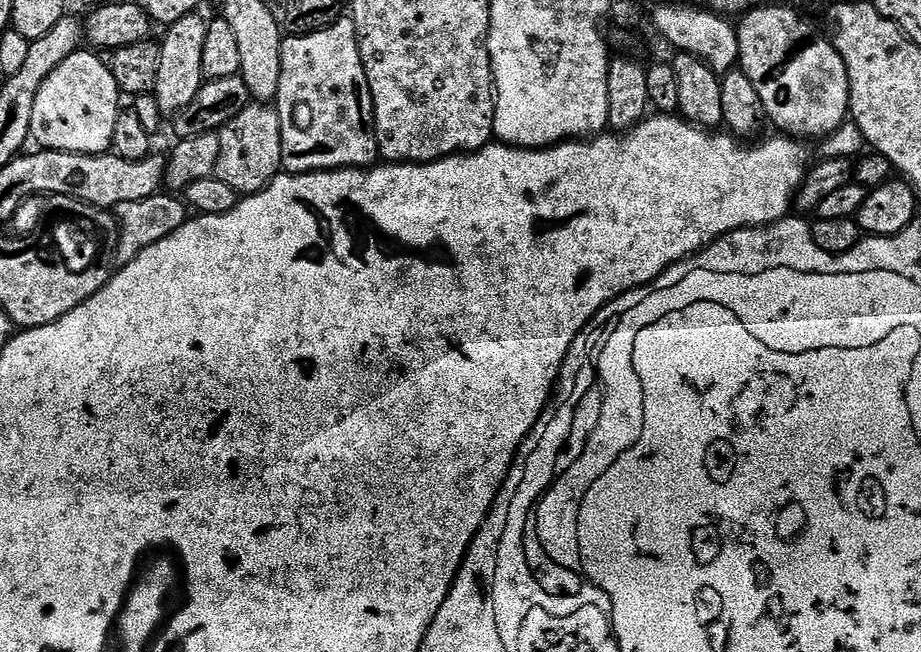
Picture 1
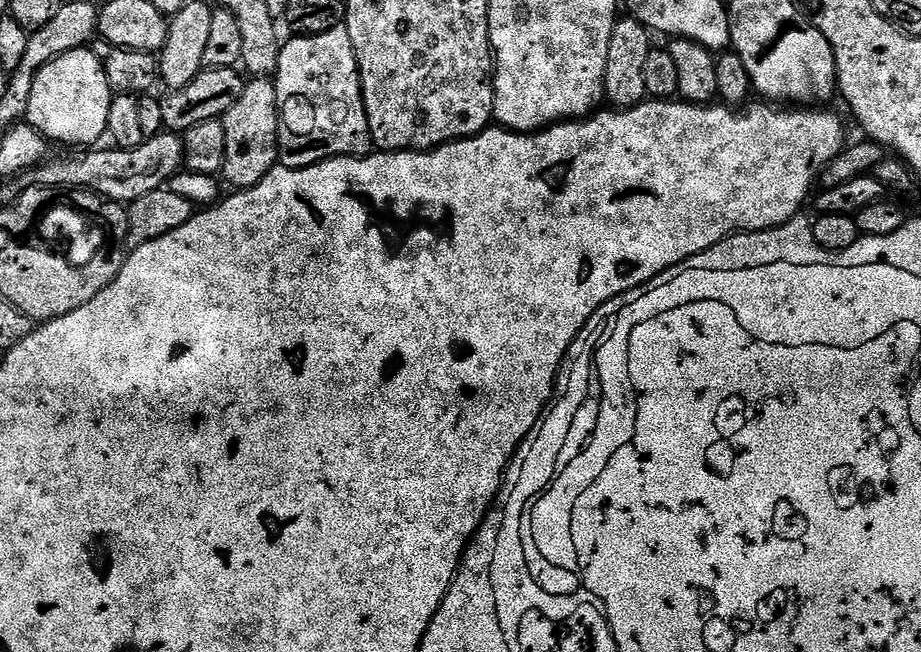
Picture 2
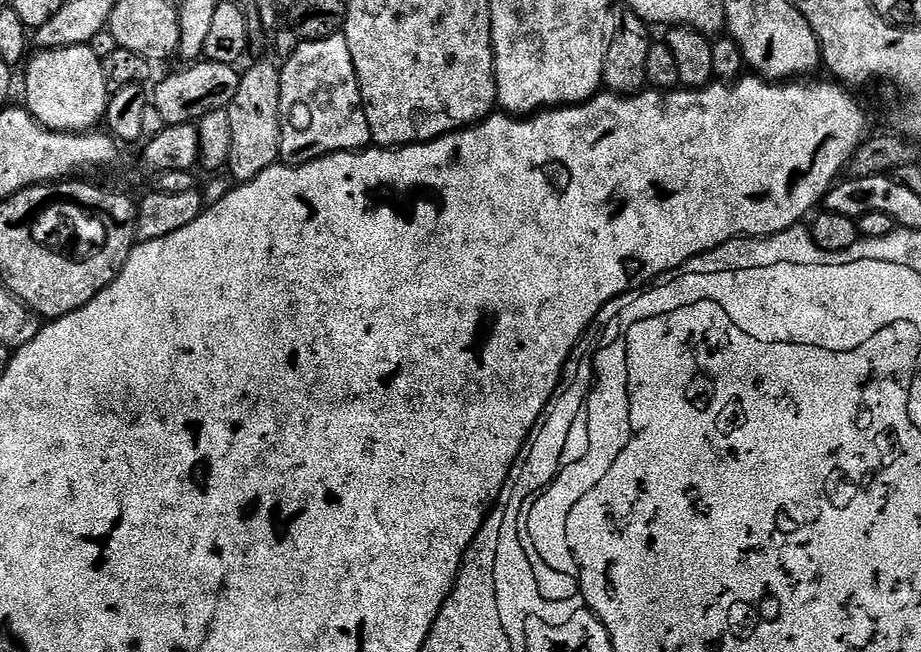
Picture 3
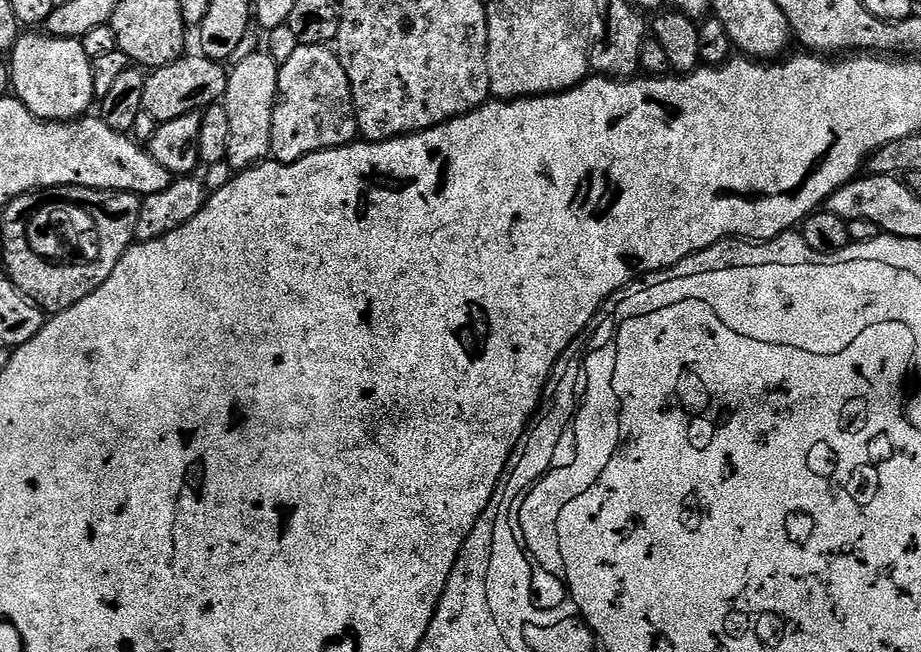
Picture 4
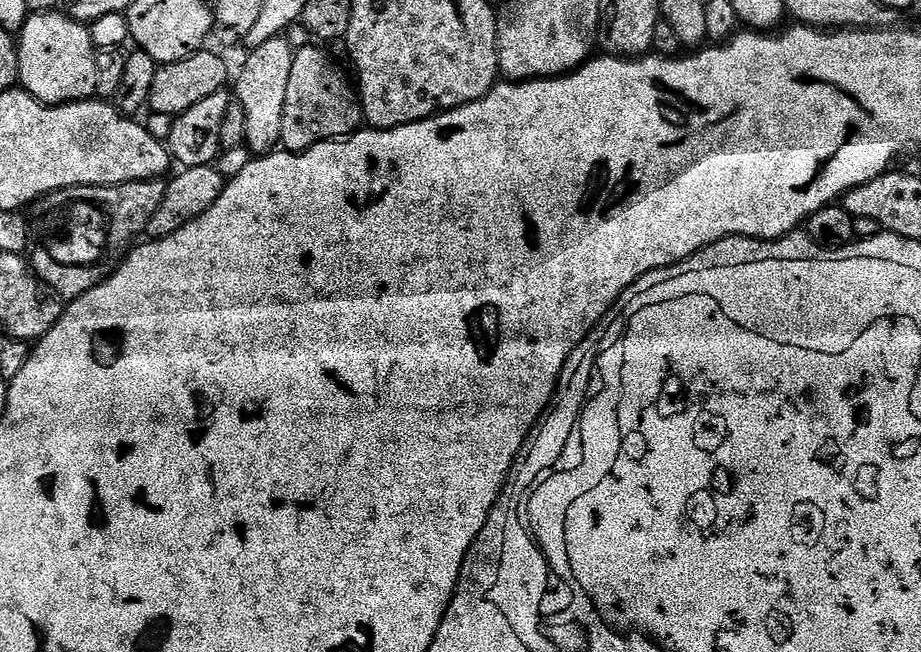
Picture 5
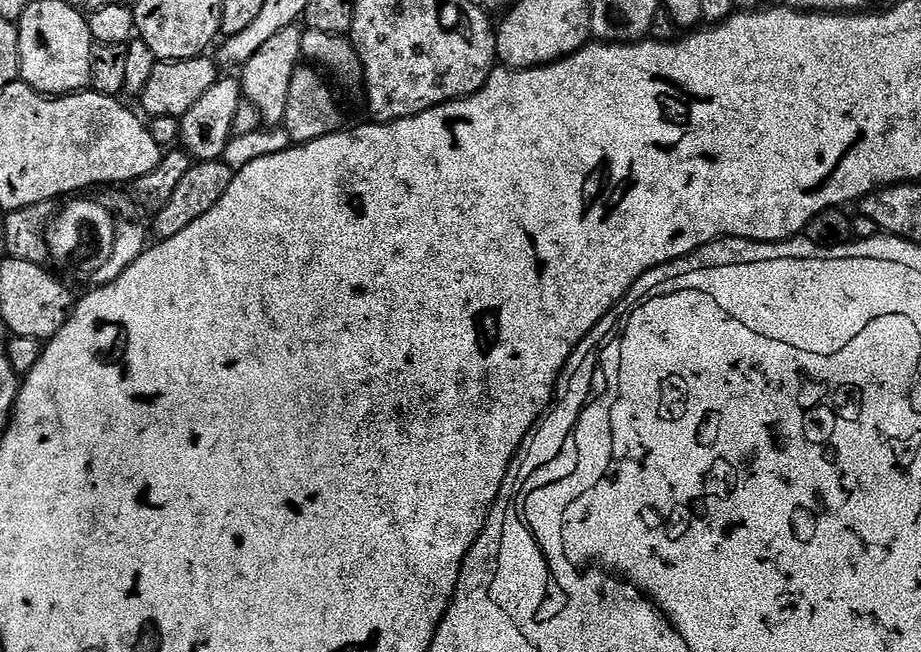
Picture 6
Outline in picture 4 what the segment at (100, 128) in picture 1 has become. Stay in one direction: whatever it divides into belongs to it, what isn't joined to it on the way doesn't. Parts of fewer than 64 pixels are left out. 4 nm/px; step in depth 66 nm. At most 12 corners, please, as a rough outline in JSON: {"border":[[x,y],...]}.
{"border":[[21,35],[10,84],[40,120],[98,99],[80,40]]}

